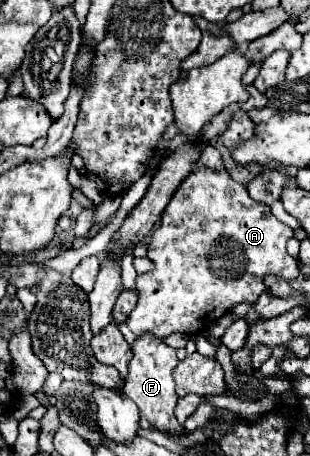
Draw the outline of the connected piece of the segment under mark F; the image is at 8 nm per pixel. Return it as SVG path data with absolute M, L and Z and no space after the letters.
M146 333L136 339L136 343L132 345L132 353L134 353L134 359L128 365L130 373L126 377L126 385L120 389L120 395L126 399L132 399L138 405L140 415L146 417L154 429L162 433L170 433L170 435L184 435L186 429L174 417L174 407L178 401L174 375L172 375L174 365L178 363L176 351L164 345L164 341Z

